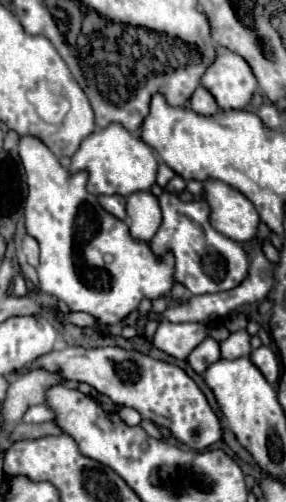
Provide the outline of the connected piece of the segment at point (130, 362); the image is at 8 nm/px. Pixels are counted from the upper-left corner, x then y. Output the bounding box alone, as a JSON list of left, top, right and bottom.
[32,346,222,450]

